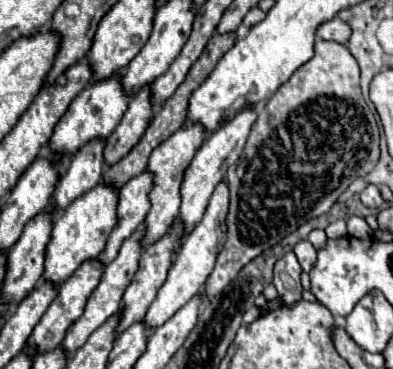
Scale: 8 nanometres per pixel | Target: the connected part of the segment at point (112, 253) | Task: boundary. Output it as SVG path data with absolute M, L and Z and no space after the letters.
M143 171L141 175L137 175L137 179L129 179L129 183L121 187L117 225L99 255L103 263L111 263L117 257L121 243L145 221L145 215L149 213L149 187L153 187L153 175L149 175L149 171Z

